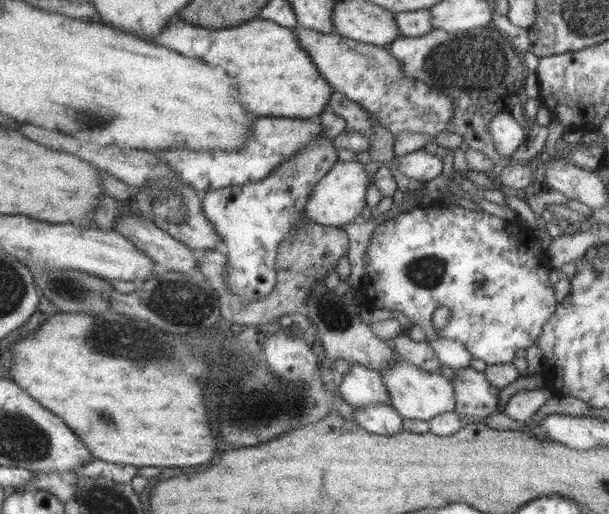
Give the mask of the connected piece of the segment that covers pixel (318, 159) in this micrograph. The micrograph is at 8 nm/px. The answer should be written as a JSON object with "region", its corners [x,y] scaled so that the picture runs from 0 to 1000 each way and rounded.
{"region":[[[527,265],[455,319],[425,352],[340,370],[328,377],[332,416],[350,440],[371,486],[373,521],[368,523],[371,529],[365,545],[376,570],[392,582],[425,582],[447,564],[453,481],[468,459],[479,455],[491,424],[502,424],[499,399],[506,375],[552,315],[552,300],[545,272]]]}

